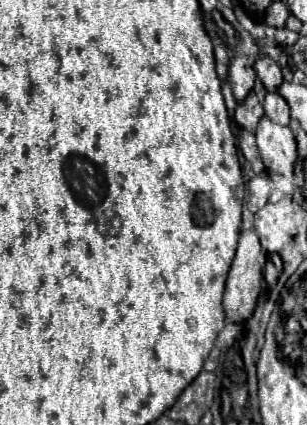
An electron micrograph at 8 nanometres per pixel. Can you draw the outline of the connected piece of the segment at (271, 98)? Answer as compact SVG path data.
M267 92L265 94L263 110L265 110L265 116L275 124L287 124L289 118L291 118L287 102L277 92Z

